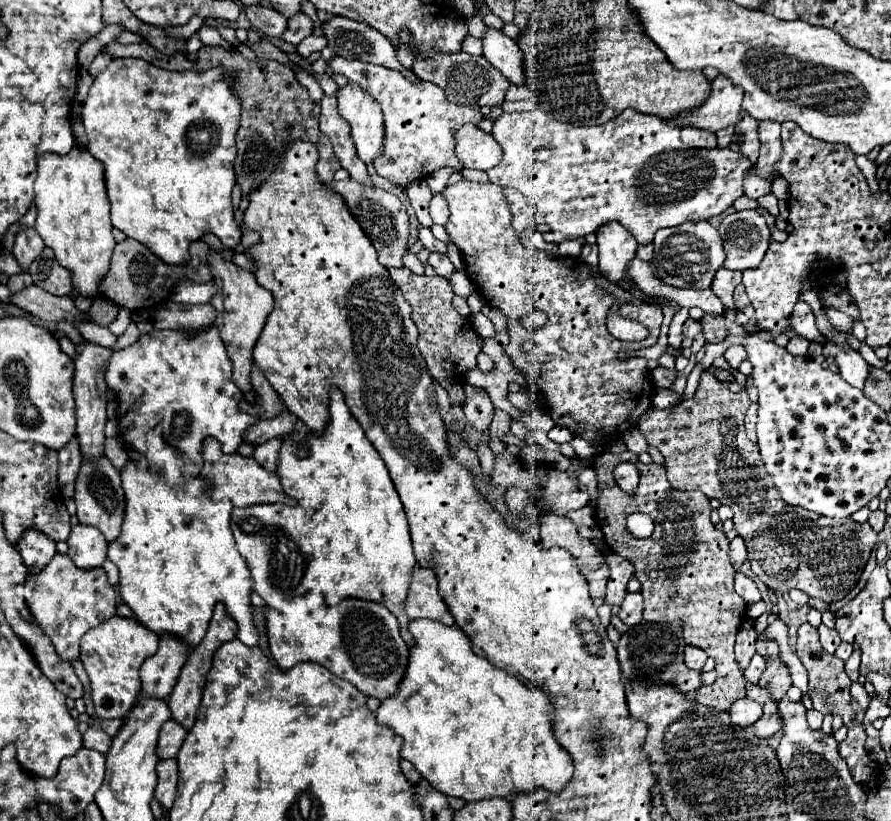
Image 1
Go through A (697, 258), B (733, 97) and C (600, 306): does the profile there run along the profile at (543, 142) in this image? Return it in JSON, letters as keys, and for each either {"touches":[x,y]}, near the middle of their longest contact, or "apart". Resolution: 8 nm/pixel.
{"A":{"touches":[667,227]},"B":{"touches":[724,128]},"C":{"touches":[495,183]}}

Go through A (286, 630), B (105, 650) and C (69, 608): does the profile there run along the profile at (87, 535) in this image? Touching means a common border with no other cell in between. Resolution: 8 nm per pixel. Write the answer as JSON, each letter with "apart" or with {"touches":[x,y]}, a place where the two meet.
{"A":"apart","B":"apart","C":{"touches":[78,567]}}

